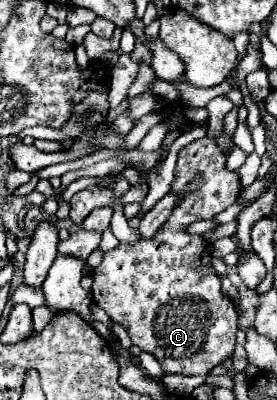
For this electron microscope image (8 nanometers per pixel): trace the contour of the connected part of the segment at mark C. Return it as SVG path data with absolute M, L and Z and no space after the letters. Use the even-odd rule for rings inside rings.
M204 136L184 146L178 152L172 190L180 192L188 184L188 180L196 176L196 172L204 176L204 184L194 194L188 194L182 198L182 202L174 208L168 222L150 240L116 246L114 250L104 254L104 260L92 272L94 284L90 292L92 292L94 304L100 306L116 324L120 324L128 332L132 344L140 346L144 352L154 354L166 374L184 374L184 376L208 374L214 366L218 366L226 356L234 352L236 330L238 330L236 306L220 290L220 278L212 268L210 254L206 252L208 242L202 240L200 236L190 236L184 232L188 224L196 220L210 220L218 212L226 210L230 204L236 202L238 194L242 192L240 174L236 170L226 168L226 158L228 158L228 148L222 148L216 142L216 138L210 138L210 136Z

